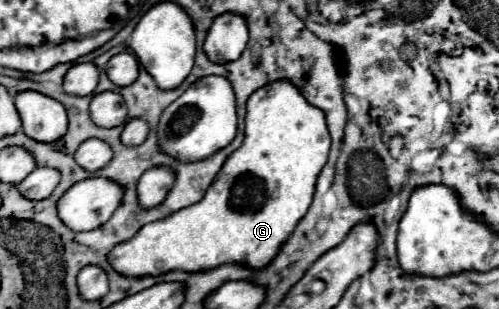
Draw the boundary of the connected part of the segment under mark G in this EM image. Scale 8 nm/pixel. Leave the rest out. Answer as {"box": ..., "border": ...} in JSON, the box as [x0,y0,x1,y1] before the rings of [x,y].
{"box":[107,81,331,279],"border":[[[277,81],[275,85],[257,89],[247,101],[245,141],[235,153],[227,157],[223,169],[219,171],[219,177],[211,183],[211,189],[207,189],[203,201],[199,201],[199,205],[191,205],[187,209],[181,209],[179,213],[173,213],[171,217],[167,217],[167,221],[147,223],[131,241],[119,243],[107,253],[109,265],[119,275],[133,279],[147,275],[157,277],[175,269],[197,273],[215,269],[225,263],[237,263],[253,271],[267,267],[275,259],[279,247],[287,241],[299,219],[307,213],[315,193],[317,177],[327,163],[329,145],[331,137],[327,133],[323,113],[319,113],[319,109],[315,109],[313,105],[307,105],[295,85],[291,85],[289,81]]]}

